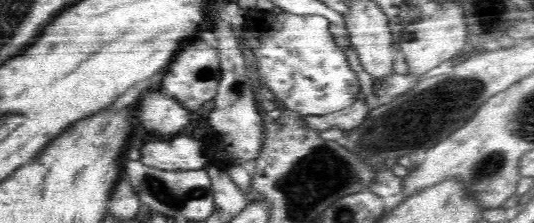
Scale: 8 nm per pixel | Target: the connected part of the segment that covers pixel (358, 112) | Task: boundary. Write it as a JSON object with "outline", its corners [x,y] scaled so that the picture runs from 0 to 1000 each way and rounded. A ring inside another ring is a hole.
{"outline":[[[674,426],[665,444],[661,471],[646,480],[646,489],[635,489],[609,520],[567,520],[567,547],[575,574],[586,587],[601,592],[624,574],[654,587],[672,570],[687,534],[691,498],[695,498],[691,466],[684,457],[682,430]]]}

